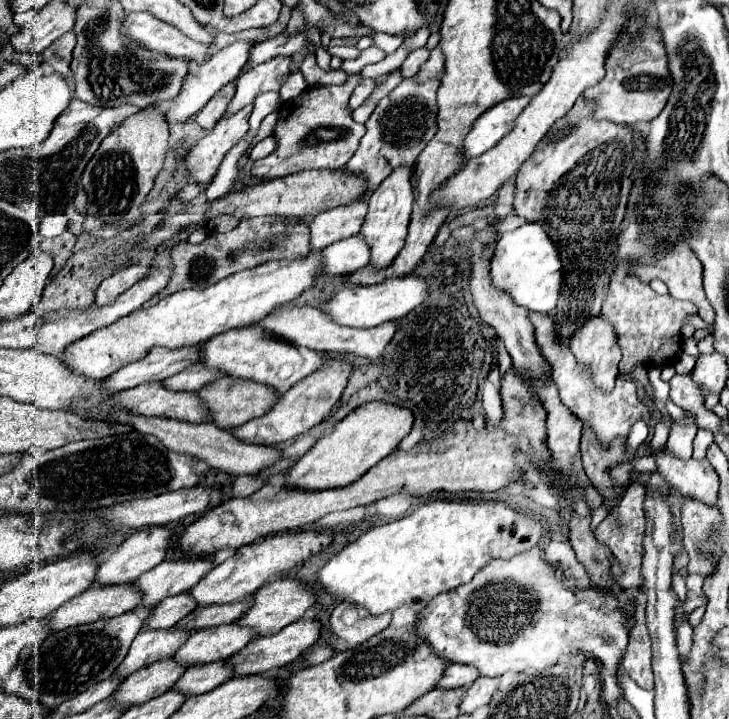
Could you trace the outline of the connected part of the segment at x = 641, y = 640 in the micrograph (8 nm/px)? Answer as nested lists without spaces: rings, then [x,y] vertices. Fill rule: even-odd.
[[[639,600],[635,608],[635,626],[629,636],[627,654],[621,662],[625,674],[637,682],[641,688],[653,688],[653,672],[651,672],[651,640],[645,626],[645,602]]]

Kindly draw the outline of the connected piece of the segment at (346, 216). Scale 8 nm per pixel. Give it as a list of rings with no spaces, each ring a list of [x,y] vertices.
[[[353,202],[349,206],[337,206],[337,208],[317,214],[309,222],[311,250],[321,252],[333,242],[359,234],[365,214],[367,214],[367,204],[363,202]]]

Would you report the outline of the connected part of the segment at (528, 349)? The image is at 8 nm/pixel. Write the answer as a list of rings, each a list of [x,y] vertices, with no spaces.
[[[491,220],[487,224],[487,228],[475,232],[473,236],[473,242],[471,242],[471,282],[469,282],[469,290],[471,290],[471,296],[473,296],[473,304],[479,312],[479,318],[487,324],[491,324],[499,338],[505,342],[505,348],[509,350],[511,358],[515,360],[515,370],[521,374],[525,374],[531,382],[537,382],[541,380],[541,376],[545,376],[545,372],[549,370],[549,366],[545,364],[537,344],[535,344],[535,334],[533,334],[533,324],[529,322],[529,316],[527,316],[527,310],[525,308],[519,308],[513,304],[513,300],[509,300],[507,294],[503,292],[497,292],[493,290],[491,286],[491,276],[489,276],[489,260],[495,252],[495,240],[497,240],[497,234],[491,226]]]

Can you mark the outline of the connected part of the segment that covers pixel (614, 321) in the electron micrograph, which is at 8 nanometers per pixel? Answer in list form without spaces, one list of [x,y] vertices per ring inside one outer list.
[[[627,274],[625,278],[619,280],[613,278],[601,308],[601,316],[613,326],[617,334],[617,342],[623,350],[623,360],[619,364],[621,374],[631,372],[637,362],[645,366],[673,364],[681,354],[683,318],[695,312],[697,308],[691,302],[673,300],[669,294],[667,296],[655,294],[649,284],[643,284],[635,276]]]

